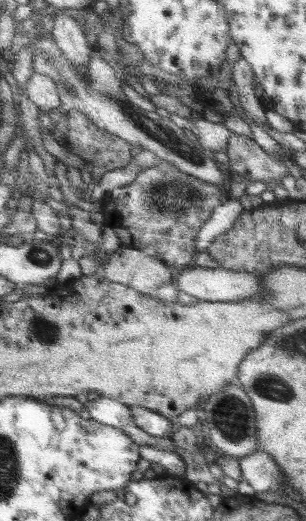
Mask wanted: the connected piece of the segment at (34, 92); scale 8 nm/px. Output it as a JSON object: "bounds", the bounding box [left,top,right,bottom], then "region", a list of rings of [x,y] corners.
{"bounds":[22,72,61,112],"region":[[[34,72],[22,89],[26,96],[38,105],[41,111],[50,112],[61,107],[57,81],[50,76]]]}

